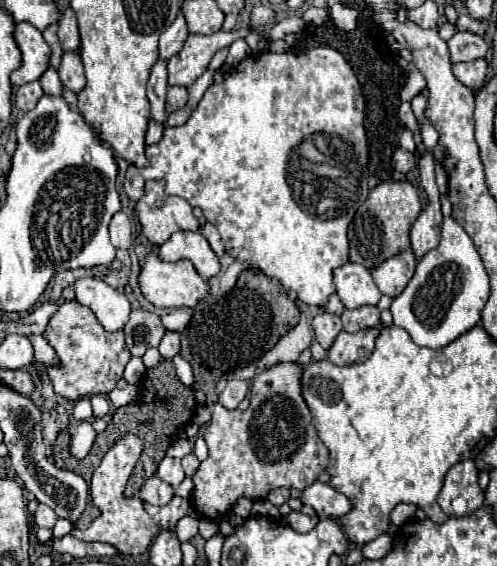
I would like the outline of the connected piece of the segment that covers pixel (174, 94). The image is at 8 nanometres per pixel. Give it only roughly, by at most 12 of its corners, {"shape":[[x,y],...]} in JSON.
{"shape":[[184,86],[168,88],[166,110],[180,110],[188,100]]}

